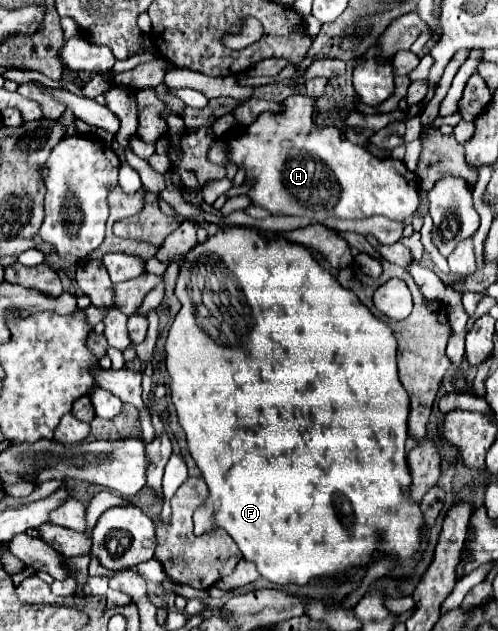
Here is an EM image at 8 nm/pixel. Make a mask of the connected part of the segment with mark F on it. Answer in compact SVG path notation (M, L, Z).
M227 227L215 235L209 235L205 243L197 243L183 259L175 285L175 297L179 299L181 309L169 329L165 343L165 367L171 379L171 401L177 409L179 423L187 433L189 453L201 469L211 493L205 505L193 515L195 533L201 535L213 525L223 527L241 549L243 559L253 561L257 571L277 585L307 585L327 577L337 577L351 567L369 565L369 561L379 551L397 555L405 573L411 573L413 565L419 561L423 517L419 503L407 497L411 485L405 463L409 397L403 385L399 385L395 365L397 345L391 337L391 329L387 329L387 323L373 317L371 311L355 297L355 293L343 289L305 245L293 243L279 235L267 235L253 227Z

